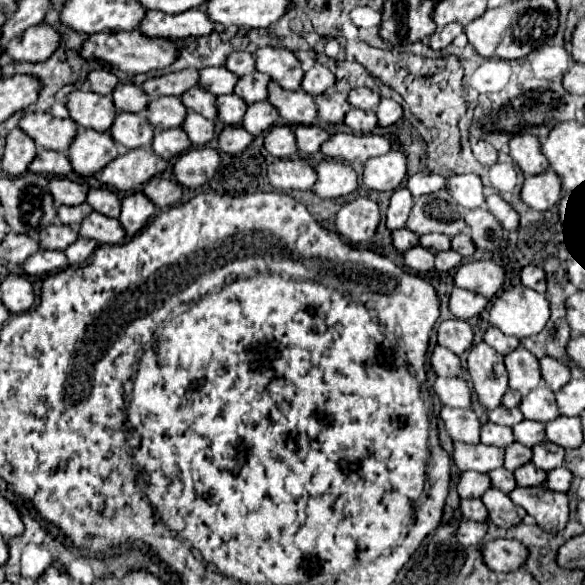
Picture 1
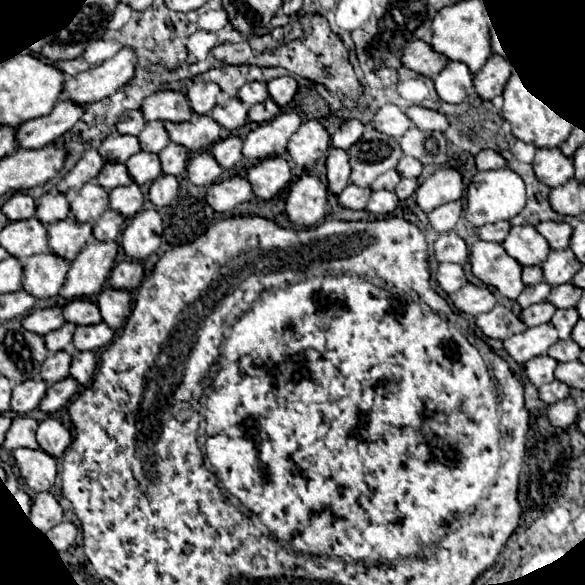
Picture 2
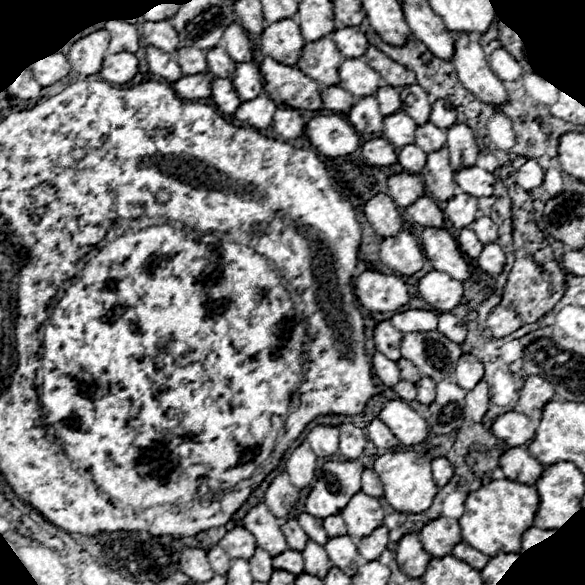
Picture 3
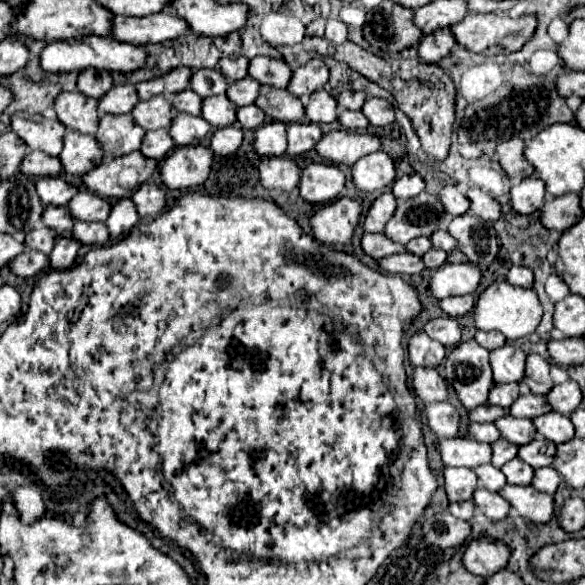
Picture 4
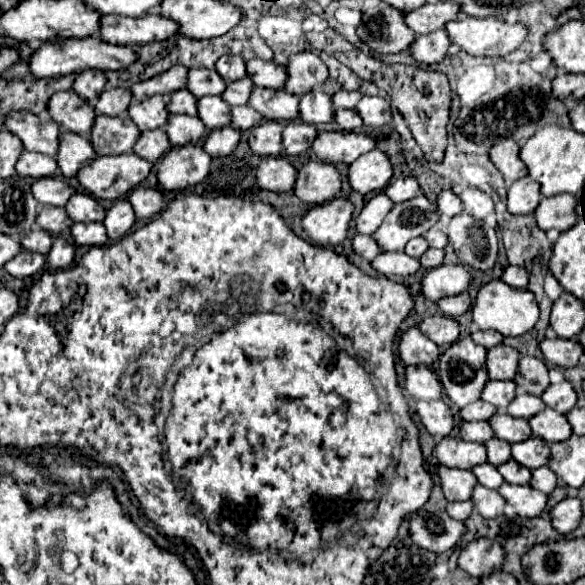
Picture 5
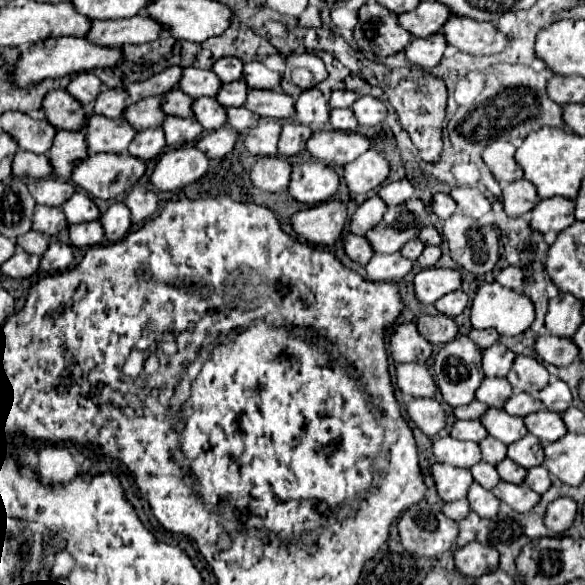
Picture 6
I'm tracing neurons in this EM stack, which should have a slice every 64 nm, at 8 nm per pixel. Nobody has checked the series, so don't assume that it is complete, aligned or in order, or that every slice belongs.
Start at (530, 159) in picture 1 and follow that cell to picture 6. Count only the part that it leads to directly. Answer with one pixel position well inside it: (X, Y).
(498, 158)

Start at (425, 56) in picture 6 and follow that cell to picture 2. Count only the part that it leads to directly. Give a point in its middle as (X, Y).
(293, 4)

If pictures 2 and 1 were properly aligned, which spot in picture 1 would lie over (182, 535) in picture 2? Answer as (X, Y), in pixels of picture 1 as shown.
(75, 446)

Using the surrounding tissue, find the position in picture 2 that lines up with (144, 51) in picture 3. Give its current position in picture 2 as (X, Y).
(38, 416)

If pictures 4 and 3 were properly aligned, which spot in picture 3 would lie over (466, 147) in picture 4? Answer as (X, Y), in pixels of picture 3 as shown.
(512, 347)

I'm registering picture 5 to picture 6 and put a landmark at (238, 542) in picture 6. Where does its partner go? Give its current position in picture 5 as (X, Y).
(238, 542)

